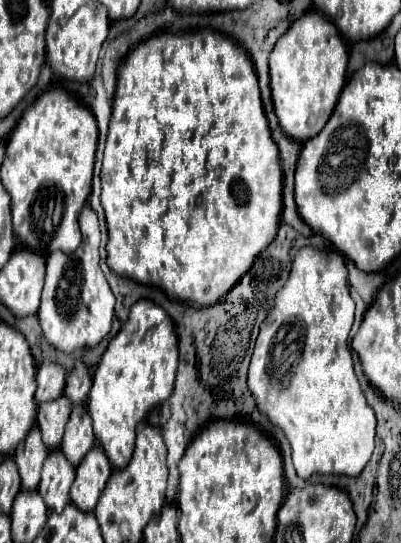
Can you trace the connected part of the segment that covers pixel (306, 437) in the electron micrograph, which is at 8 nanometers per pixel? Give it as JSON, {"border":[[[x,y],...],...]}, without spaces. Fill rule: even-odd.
{"border":[[[302,247],[292,263],[286,285],[278,291],[274,307],[260,325],[254,355],[248,371],[248,387],[258,409],[282,427],[292,447],[292,461],[298,477],[308,479],[312,473],[358,477],[374,449],[376,415],[368,407],[366,397],[354,373],[348,349],[348,333],[354,321],[354,301],[348,291],[345,257],[332,249]]]}

